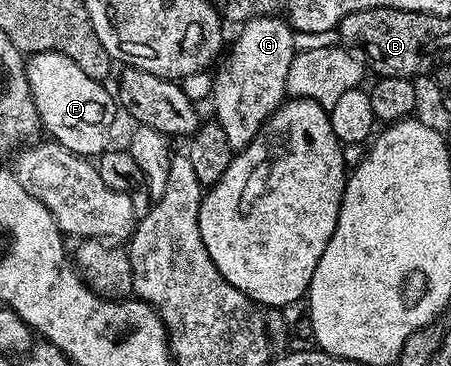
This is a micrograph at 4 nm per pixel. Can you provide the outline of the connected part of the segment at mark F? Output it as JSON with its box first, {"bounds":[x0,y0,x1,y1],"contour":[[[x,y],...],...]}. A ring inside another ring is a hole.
{"bounds":[26,53,116,159],"contour":[[[35,53],[26,61],[26,78],[30,84],[30,97],[34,100],[42,129],[68,151],[87,159],[106,152],[110,141],[110,128],[114,125],[116,101],[103,82],[88,79],[68,55]]]}

